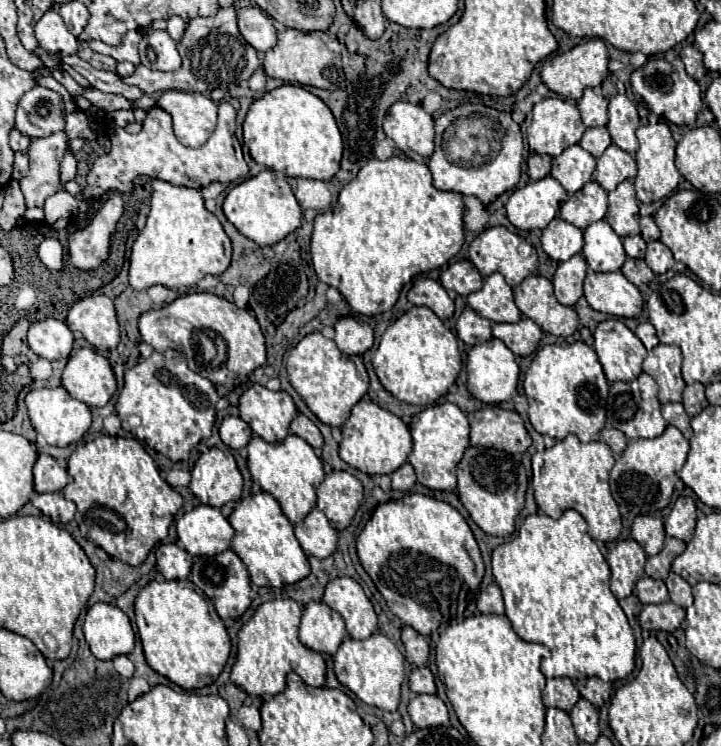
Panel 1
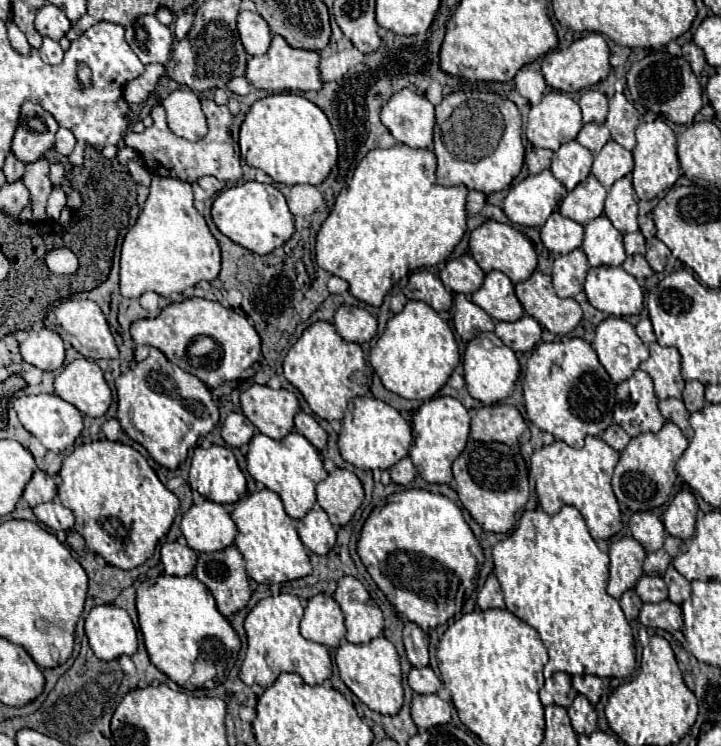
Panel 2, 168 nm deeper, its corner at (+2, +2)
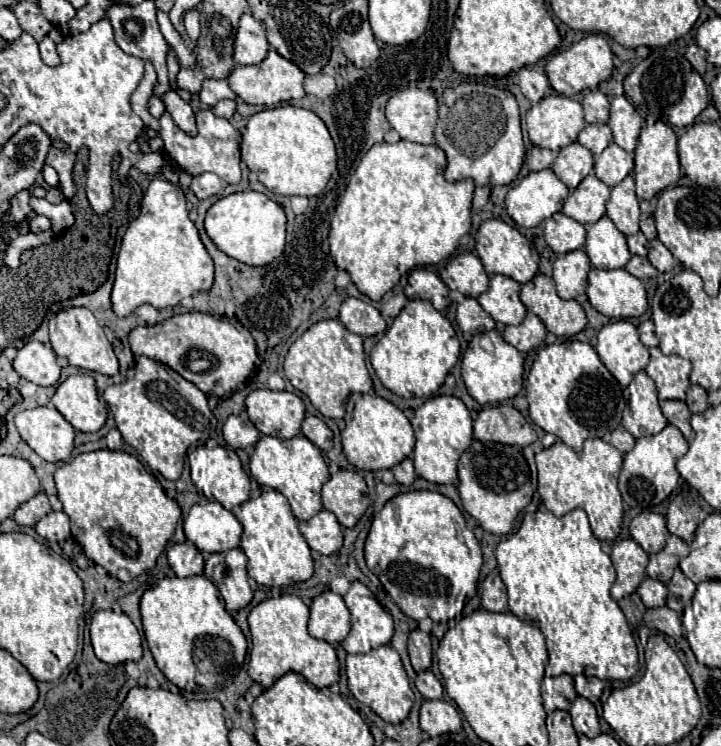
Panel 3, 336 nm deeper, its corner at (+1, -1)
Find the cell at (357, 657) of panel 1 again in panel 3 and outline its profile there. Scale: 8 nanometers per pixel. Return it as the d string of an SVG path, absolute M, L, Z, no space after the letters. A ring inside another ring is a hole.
M390 645L376 647L364 655L348 655L346 657L346 673L348 673L348 687L350 687L352 695L360 703L368 705L386 723L398 725L408 717L412 703L414 703L414 693L410 689L410 681L402 667L400 655Z

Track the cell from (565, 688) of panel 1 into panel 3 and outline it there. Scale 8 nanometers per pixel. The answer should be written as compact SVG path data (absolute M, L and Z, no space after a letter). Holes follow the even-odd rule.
M558 675L558 677L544 677L542 681L542 697L546 713L554 713L556 709L568 711L578 697L574 689L572 675Z

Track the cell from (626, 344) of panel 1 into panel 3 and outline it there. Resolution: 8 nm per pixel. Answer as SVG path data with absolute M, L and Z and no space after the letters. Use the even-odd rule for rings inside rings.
M630 321L604 325L598 333L596 353L622 387L628 387L632 377L648 365L648 347L642 345L636 327Z

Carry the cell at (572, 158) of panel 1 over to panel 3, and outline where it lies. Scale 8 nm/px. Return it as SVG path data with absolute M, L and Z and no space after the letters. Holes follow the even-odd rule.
M576 141L576 143L560 149L556 163L552 165L552 171L556 171L556 175L560 175L560 179L564 179L564 183L568 183L568 189L574 191L578 187L578 183L592 171L592 167L594 167L592 153Z

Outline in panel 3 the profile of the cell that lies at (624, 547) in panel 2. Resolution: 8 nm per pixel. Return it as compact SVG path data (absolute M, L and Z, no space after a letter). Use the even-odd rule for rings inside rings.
M624 539L612 545L610 559L618 573L618 579L612 585L612 599L620 601L622 597L634 593L646 577L648 553L634 539Z

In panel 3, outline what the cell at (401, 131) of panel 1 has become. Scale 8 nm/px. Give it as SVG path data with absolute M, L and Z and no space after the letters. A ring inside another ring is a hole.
M418 87L396 93L386 105L386 119L402 139L430 145L434 143L434 125L438 119L438 103L432 91Z

